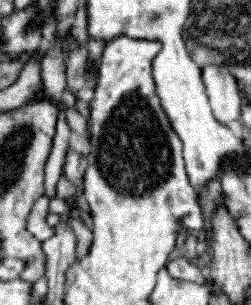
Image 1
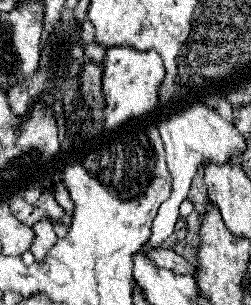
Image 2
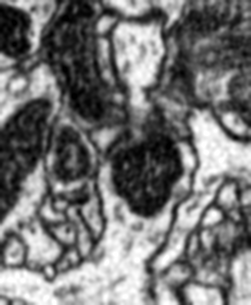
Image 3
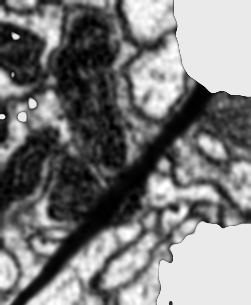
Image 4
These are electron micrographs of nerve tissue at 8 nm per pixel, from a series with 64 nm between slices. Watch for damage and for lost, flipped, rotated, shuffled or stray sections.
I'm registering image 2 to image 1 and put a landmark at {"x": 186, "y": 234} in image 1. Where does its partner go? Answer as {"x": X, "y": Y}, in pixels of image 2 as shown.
{"x": 171, "y": 221}

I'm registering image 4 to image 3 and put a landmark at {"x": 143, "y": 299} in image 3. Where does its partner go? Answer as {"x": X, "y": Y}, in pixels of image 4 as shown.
{"x": 109, "y": 303}

